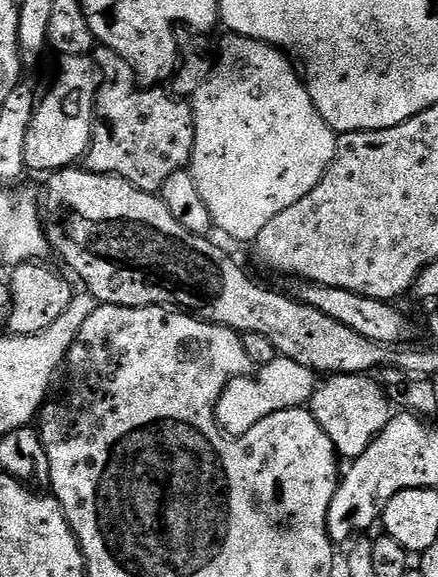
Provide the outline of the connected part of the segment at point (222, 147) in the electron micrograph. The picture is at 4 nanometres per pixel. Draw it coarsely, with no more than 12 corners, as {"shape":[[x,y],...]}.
{"shape":[[228,34],[189,170],[250,244],[335,159],[280,48]]}

